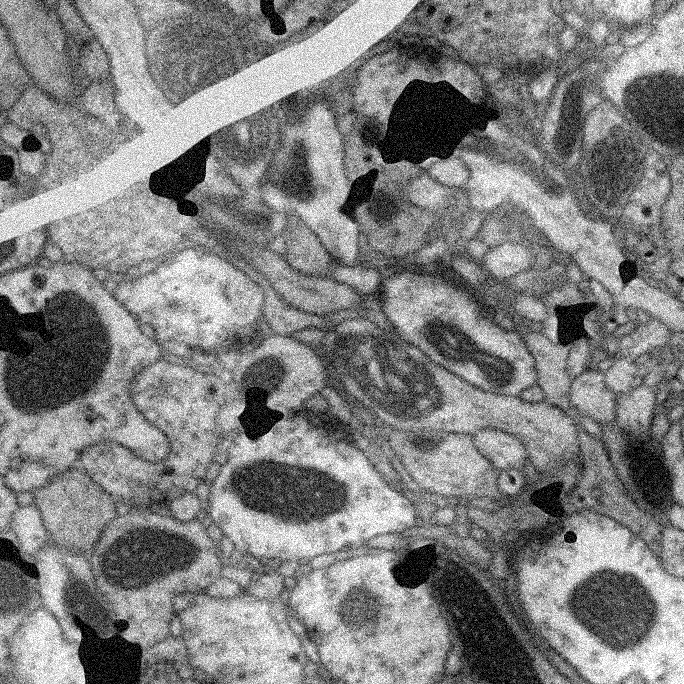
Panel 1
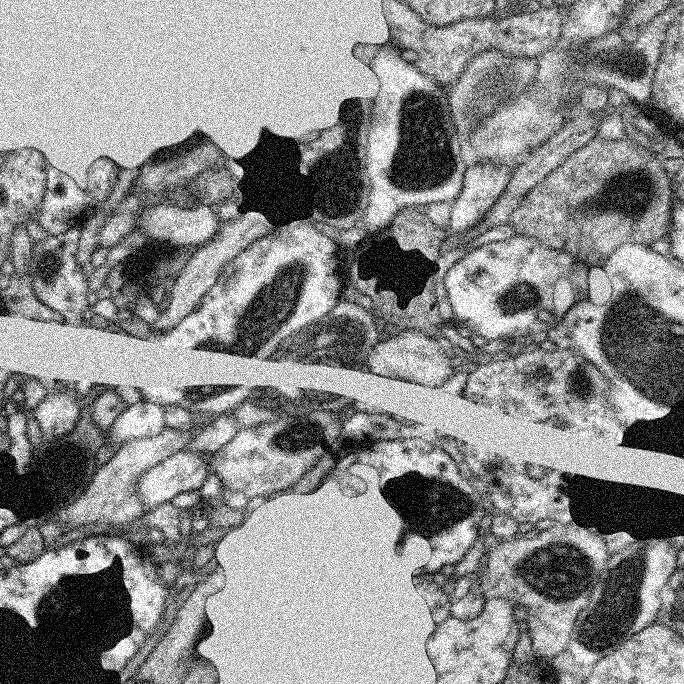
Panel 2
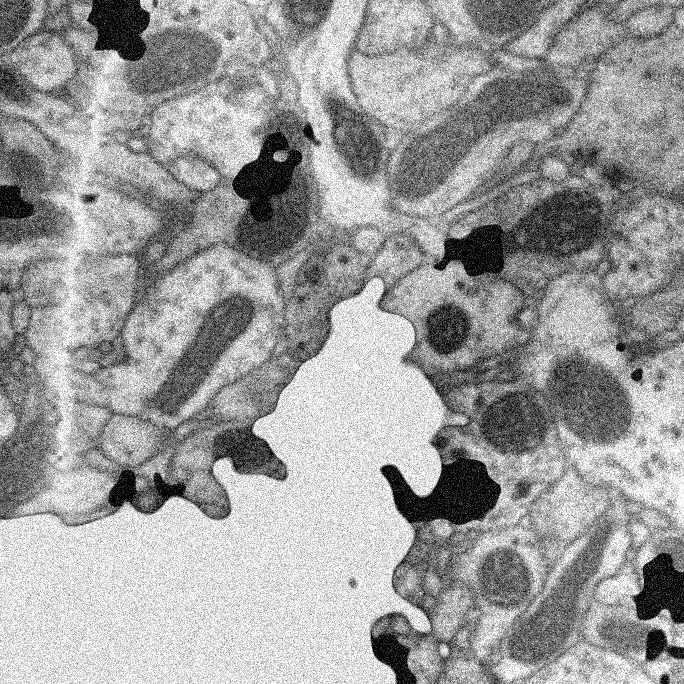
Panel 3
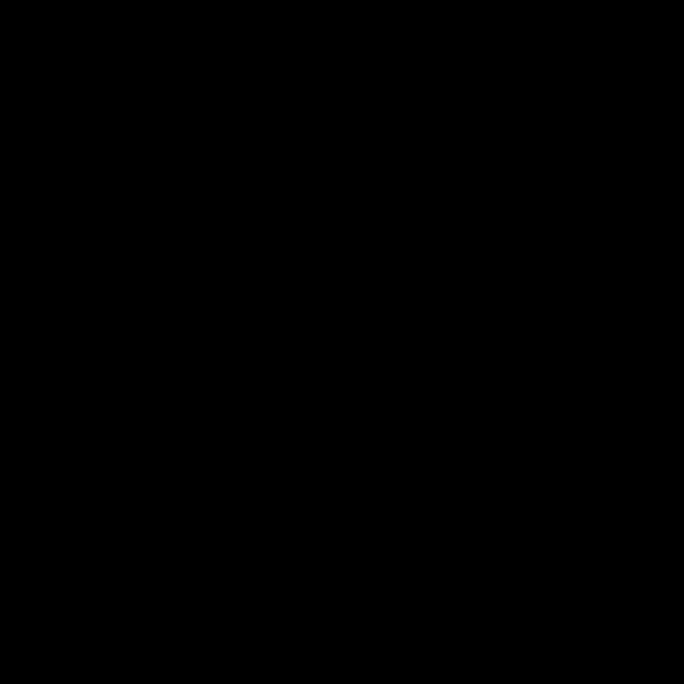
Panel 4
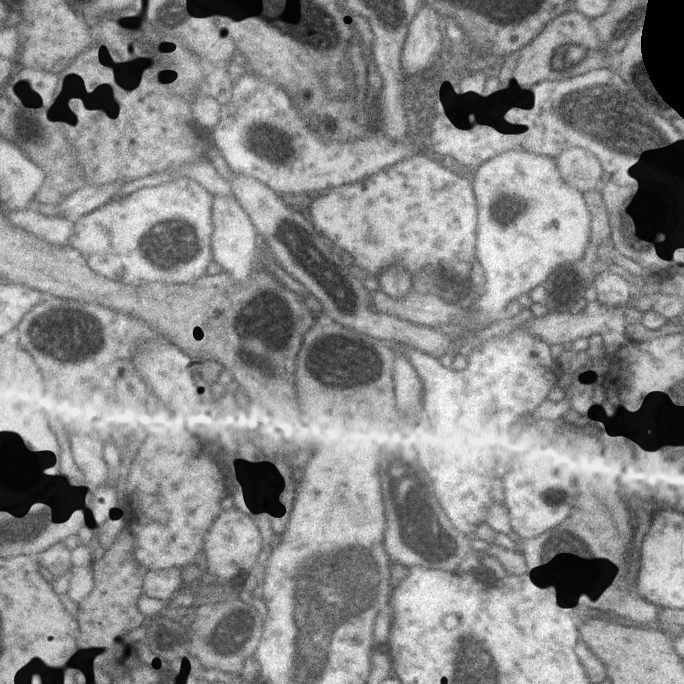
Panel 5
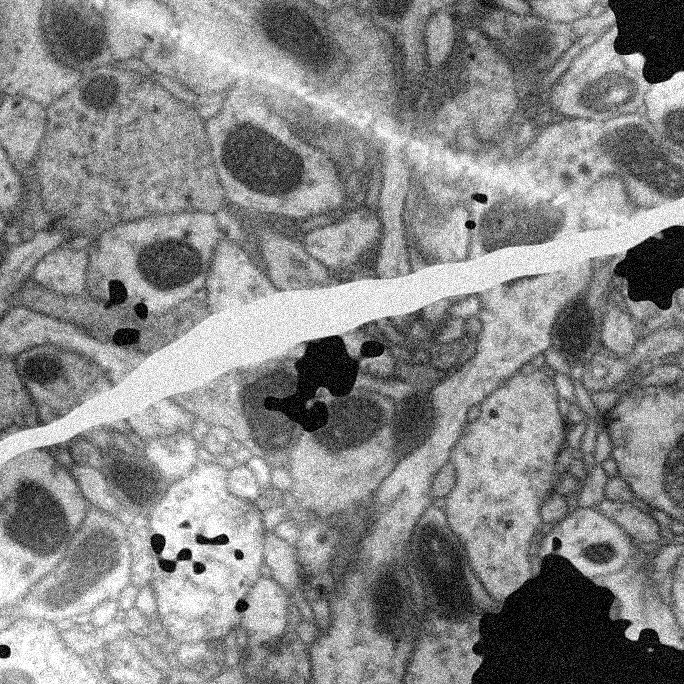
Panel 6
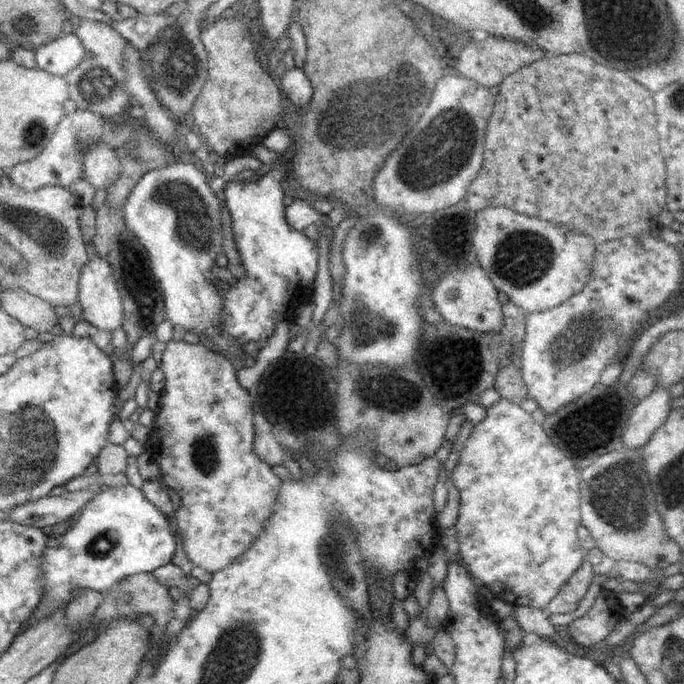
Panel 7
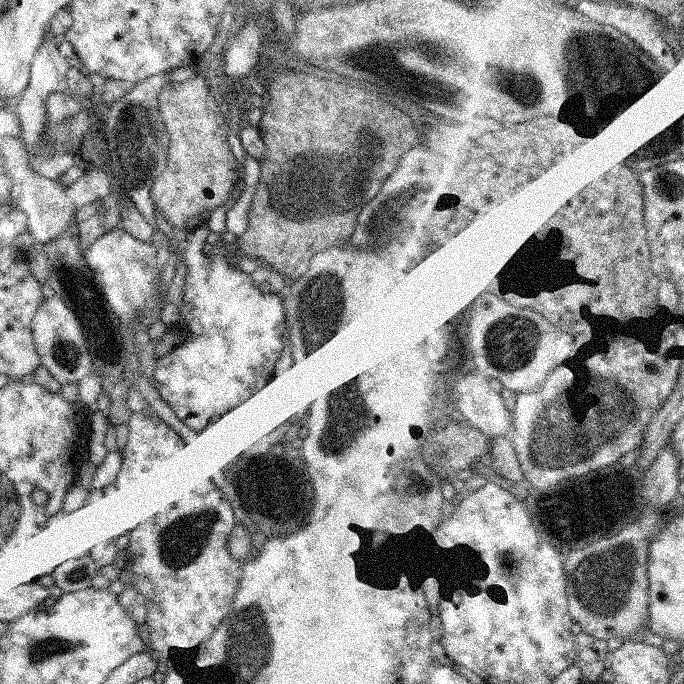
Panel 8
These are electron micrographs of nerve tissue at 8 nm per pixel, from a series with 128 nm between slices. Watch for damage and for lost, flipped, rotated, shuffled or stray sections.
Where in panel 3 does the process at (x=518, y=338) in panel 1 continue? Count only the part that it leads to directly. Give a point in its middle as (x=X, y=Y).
(x=217, y=318)

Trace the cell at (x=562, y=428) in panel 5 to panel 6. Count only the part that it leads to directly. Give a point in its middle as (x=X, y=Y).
(x=643, y=528)

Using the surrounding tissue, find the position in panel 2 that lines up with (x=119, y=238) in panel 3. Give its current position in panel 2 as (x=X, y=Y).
(x=192, y=196)

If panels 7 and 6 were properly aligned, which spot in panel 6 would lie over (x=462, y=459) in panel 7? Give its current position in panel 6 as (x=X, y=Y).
(x=260, y=505)

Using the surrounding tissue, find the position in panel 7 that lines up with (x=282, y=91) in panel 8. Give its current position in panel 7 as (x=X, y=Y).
(x=316, y=17)

